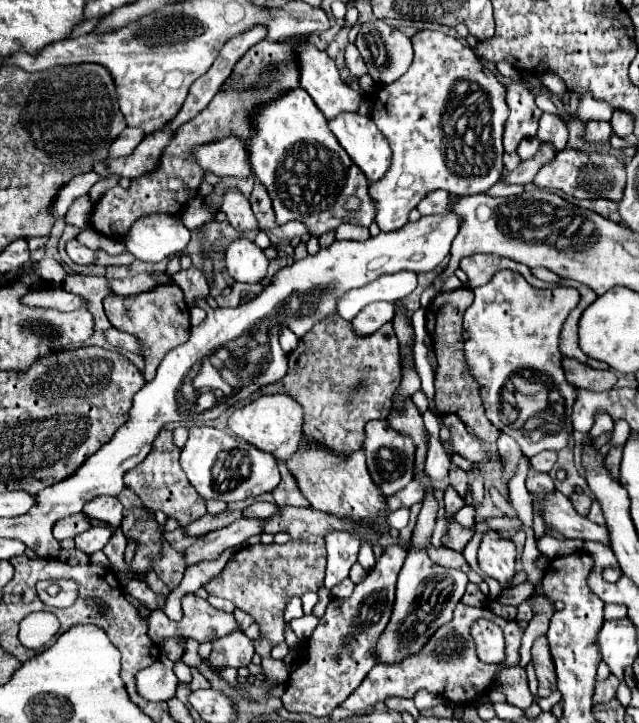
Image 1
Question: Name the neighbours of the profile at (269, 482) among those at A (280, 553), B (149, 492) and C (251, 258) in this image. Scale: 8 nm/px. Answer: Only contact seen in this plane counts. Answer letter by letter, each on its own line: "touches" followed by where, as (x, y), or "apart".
A: apart
B: touches (187, 478)
C: apart

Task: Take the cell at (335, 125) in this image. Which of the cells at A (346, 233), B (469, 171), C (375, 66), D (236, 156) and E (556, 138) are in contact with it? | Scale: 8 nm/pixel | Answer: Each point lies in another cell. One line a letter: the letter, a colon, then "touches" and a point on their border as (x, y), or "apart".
A: apart
B: touches (388, 144)
C: apart
D: apart
E: apart

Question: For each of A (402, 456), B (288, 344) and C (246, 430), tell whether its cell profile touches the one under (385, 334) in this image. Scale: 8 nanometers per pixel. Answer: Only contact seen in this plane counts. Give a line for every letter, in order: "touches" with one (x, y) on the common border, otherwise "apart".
A: touches (366, 425)
B: touches (295, 348)
C: touches (297, 403)

